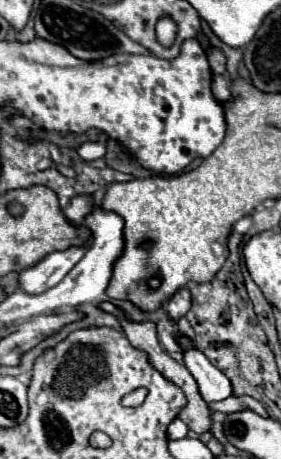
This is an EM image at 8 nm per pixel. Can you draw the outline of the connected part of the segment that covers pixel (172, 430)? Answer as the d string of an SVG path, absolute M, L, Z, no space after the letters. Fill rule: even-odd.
M176 418L170 426L168 426L168 438L170 440L178 440L178 438L186 438L188 436L188 428L186 428L186 424L180 420L180 418Z

